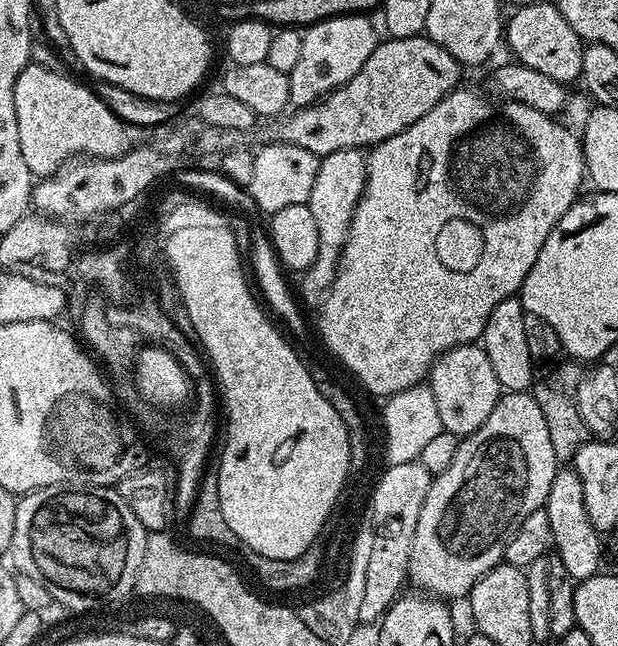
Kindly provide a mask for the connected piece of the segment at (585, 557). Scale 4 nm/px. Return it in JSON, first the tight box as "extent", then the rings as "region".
{"extent":[544,466,602,582],"region":[[[564,466],[557,471],[544,509],[550,518],[552,548],[562,562],[562,566],[566,566],[566,574],[570,574],[570,578],[577,582],[597,575],[601,571],[602,536],[586,515],[586,502],[582,502],[582,478],[578,478],[575,468]]]}

